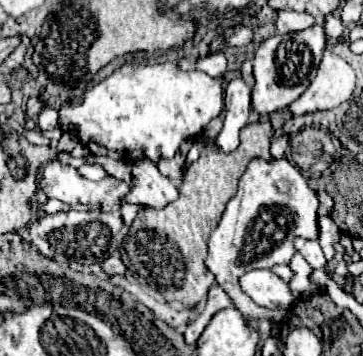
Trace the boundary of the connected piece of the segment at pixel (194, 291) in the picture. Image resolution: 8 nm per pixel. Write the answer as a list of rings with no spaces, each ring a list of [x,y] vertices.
[[[259,120],[241,130],[241,144],[235,152],[225,154],[217,146],[207,146],[199,160],[187,166],[185,178],[179,186],[179,198],[175,202],[163,210],[139,210],[123,238],[123,248],[135,276],[141,276],[141,280],[153,290],[165,292],[169,300],[177,300],[189,310],[207,300],[207,292],[215,284],[215,276],[205,266],[207,238],[219,224],[227,202],[235,196],[237,182],[251,158],[263,158],[267,162],[273,160],[269,154],[271,134],[269,120]]]

